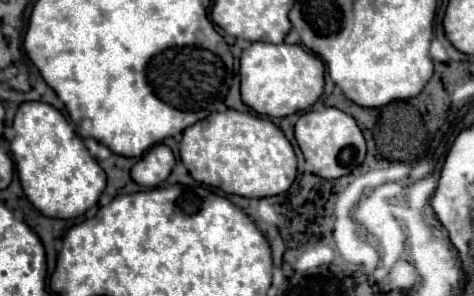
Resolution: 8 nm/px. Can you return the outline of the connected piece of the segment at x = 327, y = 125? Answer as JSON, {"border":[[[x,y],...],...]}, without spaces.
{"border":[[[328,107],[322,111],[308,111],[296,123],[296,141],[306,159],[306,169],[324,179],[338,179],[354,171],[366,157],[366,141],[356,121],[340,109]]]}

